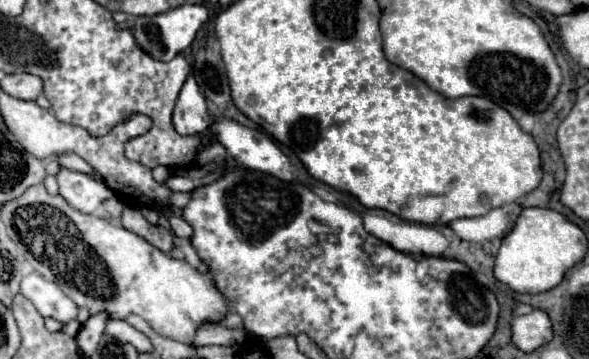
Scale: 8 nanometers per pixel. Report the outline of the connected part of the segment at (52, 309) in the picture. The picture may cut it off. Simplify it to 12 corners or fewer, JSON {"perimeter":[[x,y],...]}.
{"perimeter":[[39,274],[21,282],[21,294],[41,316],[63,324],[77,318],[77,304]]}

